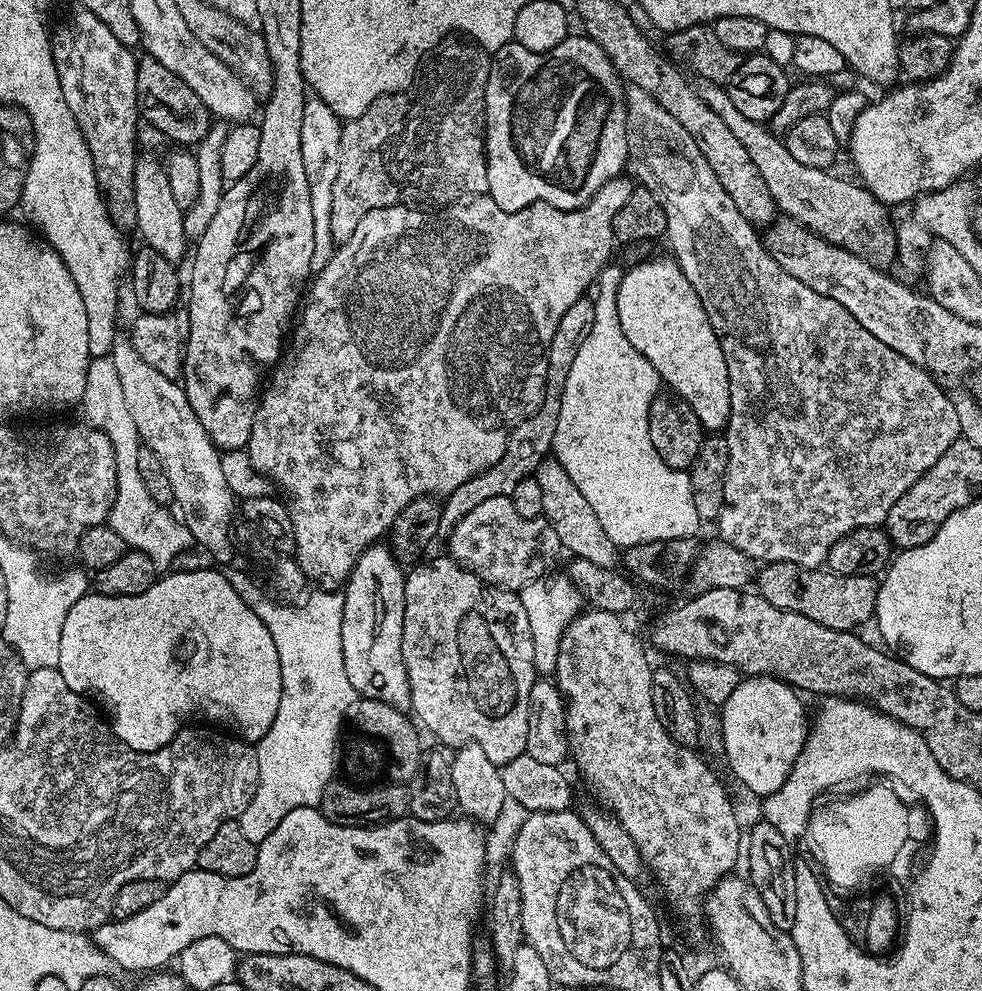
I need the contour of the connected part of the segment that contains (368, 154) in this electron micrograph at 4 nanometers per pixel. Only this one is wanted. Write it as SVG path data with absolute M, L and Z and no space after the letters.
M445 38L424 57L416 74L416 79L408 88L401 92L391 92L366 106L363 114L358 118L343 121L342 142L340 143L340 157L338 158L338 178L334 178L334 206L330 216L330 234L333 245L345 244L358 227L361 216L370 209L386 208L401 202L424 202L433 200L433 205L447 206L453 202L463 201L465 198L482 196L488 190L488 156L484 153L484 107L486 106L486 82L490 78L492 56L479 44L467 38Z

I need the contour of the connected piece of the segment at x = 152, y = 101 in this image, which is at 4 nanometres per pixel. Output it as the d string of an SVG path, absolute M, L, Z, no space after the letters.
M147 54L141 55L136 61L136 106L139 115L152 128L157 128L162 135L174 143L176 146L195 146L212 129L214 117L206 110L202 98L178 78L178 74L173 74L171 70L166 70L158 58Z

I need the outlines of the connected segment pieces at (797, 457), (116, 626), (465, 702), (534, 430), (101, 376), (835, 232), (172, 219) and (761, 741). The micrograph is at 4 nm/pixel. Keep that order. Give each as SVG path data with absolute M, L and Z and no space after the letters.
M629 87L626 92L626 103L628 105L628 158L630 168L636 171L637 177L635 176L635 179L639 181L642 187L650 190L650 194L654 194L654 198L658 198L658 202L666 214L666 241L668 240L669 246L672 247L672 252L670 252L671 259L676 261L676 265L682 270L682 274L686 274L686 279L690 281L690 286L694 286L698 298L702 298L702 306L706 310L706 318L710 318L710 326L714 326L714 334L718 334L720 345L722 346L722 354L726 358L726 370L730 378L730 418L728 419L728 427L724 429L722 435L726 442L728 461L726 462L726 478L722 486L722 510L714 521L714 528L720 531L717 532L719 539L729 543L730 546L737 547L742 554L749 556L755 562L777 560L778 562L794 562L803 568L821 567L827 561L830 554L830 546L834 546L834 542L838 542L843 536L859 528L881 527L884 519L890 514L890 506L894 506L894 502L898 502L898 498L902 498L902 494L906 494L906 490L910 490L910 486L914 486L914 482L918 482L918 478L922 478L922 474L926 470L930 470L930 466L934 466L934 462L938 462L938 458L942 458L942 454L946 454L946 450L955 440L961 439L958 410L953 397L948 397L936 385L939 383L924 369L918 367L914 362L902 358L902 354L898 354L898 350L890 350L890 346L886 346L886 342L878 342L878 338L874 338L874 334L870 334L870 330L866 330L866 326L862 326L862 322L858 322L858 318L854 318L854 314L850 314L850 310L846 310L846 306L834 302L834 298L826 298L822 294L810 290L810 286L804 285L803 282L798 282L798 278L794 278L794 274L786 274L786 270L782 270L782 266L778 266L778 262L774 262L772 255L765 250L761 233L746 218L742 218L742 214L738 214L738 208L734 206L734 202L726 194L726 190L722 190L722 184L718 182L718 178L714 178L714 170L710 170L706 158L700 156L698 146L692 141L690 134L686 134L686 130L682 130L682 126L670 114L666 114L666 110L662 110L662 106L658 106L658 102L654 102L654 98L650 98L650 94L646 94L646 90Z
M212 566L194 570L192 573L176 573L169 571L161 575L150 590L133 596L102 596L99 594L87 594L78 599L78 602L70 608L66 616L66 622L62 627L62 642L58 642L58 662L62 678L66 678L66 686L74 690L80 696L87 696L106 713L106 719L112 725L112 733L117 736L130 750L139 752L153 752L162 746L166 746L180 733L180 729L191 725L193 722L203 722L208 726L219 726L229 733L235 734L241 740L259 742L270 730L274 723L274 714L278 714L278 702L282 702L282 670L278 666L278 646L274 646L274 638L270 638L270 630L238 598L234 586L226 582L223 571L215 570Z
M441 554L437 560L425 559L417 563L404 578L404 621L402 622L402 662L406 662L406 674L410 682L410 712L425 729L429 728L437 736L441 745L453 750L463 744L482 746L486 758L501 766L511 759L526 753L526 734L528 733L528 703L530 690L538 679L534 666L534 638L530 638L530 618L526 618L526 606L522 606L519 595L504 588L493 588L482 578L478 578L470 569L457 564L447 555Z
M582 298L562 314L562 322L558 322L558 330L554 330L554 338L548 347L548 365L546 366L546 386L544 387L544 397L534 410L522 421L518 427L510 434L510 442L506 442L506 454L494 462L480 474L474 474L470 482L462 482L458 490L449 494L442 504L441 529L450 530L474 506L486 502L486 498L495 496L511 496L514 486L522 482L527 476L533 475L543 460L549 459L554 442L554 430L558 430L558 410L562 410L562 390L566 390L566 378L570 378L570 365L574 363L574 358L578 354L578 346L586 342L586 334L590 334L590 326L594 326L595 303L591 299Z
M111 355L93 356L86 370L86 390L82 401L83 419L91 424L106 438L114 450L116 467L116 497L112 509L108 512L106 523L112 527L114 534L122 537L124 544L132 550L146 554L154 562L158 572L167 571L174 556L184 549L191 549L194 541L184 521L170 514L167 507L159 505L150 498L146 485L142 482L138 470L138 450L142 445L138 426L126 407L126 397L122 391L122 378L118 378Z
M701 83L698 88L701 98L726 122L730 134L748 148L750 162L758 166L758 174L762 174L762 182L766 182L766 190L774 198L777 209L785 217L797 220L809 232L830 244L845 248L848 252L869 260L877 266L893 263L894 260L894 220L888 217L889 209L874 199L868 189L859 183L851 184L840 176L831 176L831 171L822 168L802 166L796 161L790 150L786 150L783 139L779 135L766 130L764 124L745 118L738 110L734 110L734 102L730 102L727 87Z
M141 153L136 160L134 172L135 229L139 230L142 241L167 261L179 263L186 252L188 239L185 234L183 208L178 206L174 192L170 187L168 171L152 156Z
M749 676L741 679L740 685L726 698L720 712L720 725L724 739L723 759L728 759L728 768L753 792L757 798L774 794L786 782L798 754L804 749L804 739L810 727L809 713L804 713L801 693L790 684L783 684L772 676Z

